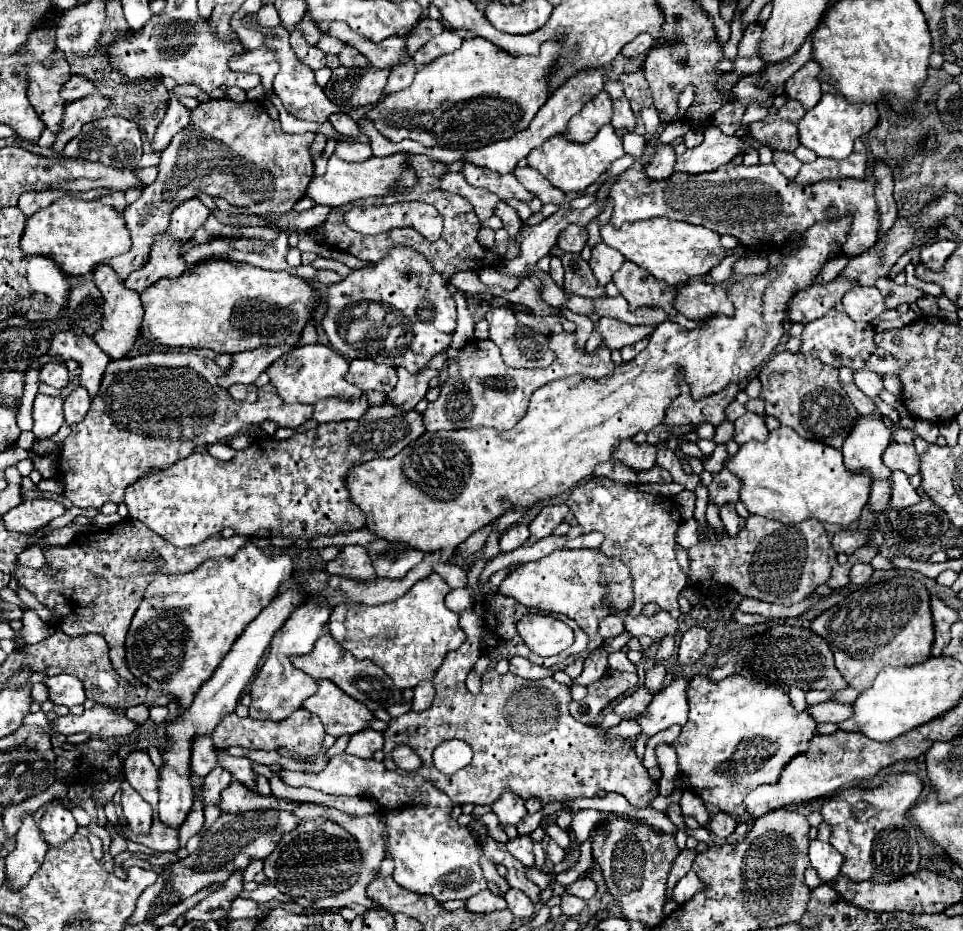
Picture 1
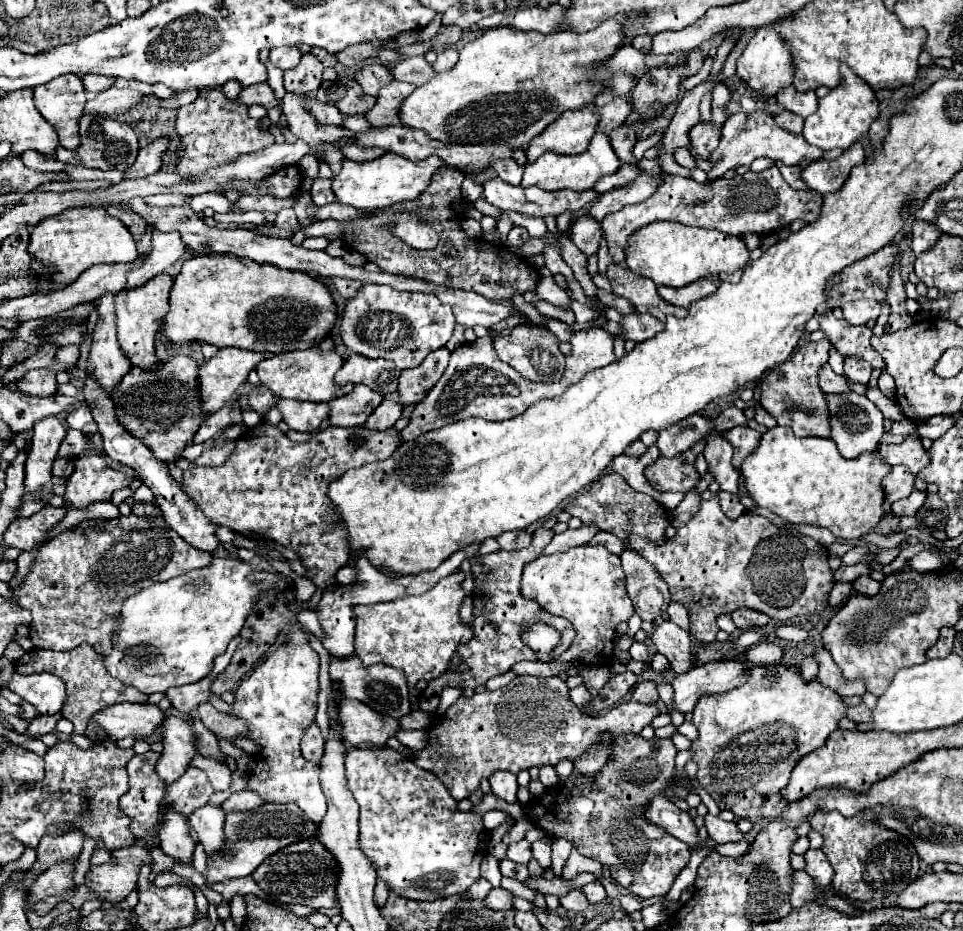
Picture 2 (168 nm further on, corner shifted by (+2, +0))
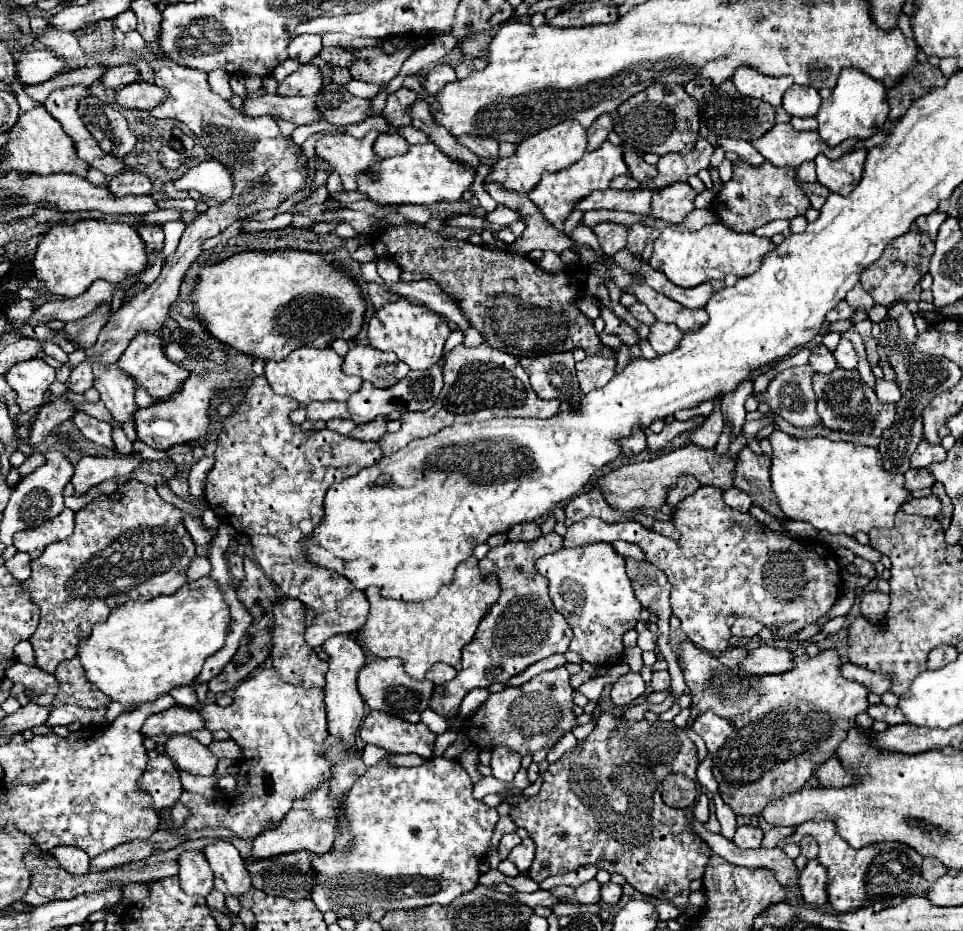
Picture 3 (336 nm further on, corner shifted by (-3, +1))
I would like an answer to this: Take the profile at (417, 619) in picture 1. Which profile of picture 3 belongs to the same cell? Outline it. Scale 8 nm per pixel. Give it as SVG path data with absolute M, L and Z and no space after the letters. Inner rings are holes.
M470 557L466 563L462 563L454 573L454 581L442 587L436 597L428 601L394 601L382 597L376 587L368 587L364 593L370 603L370 611L364 627L358 631L358 643L376 657L400 657L404 671L422 681L426 671L438 661L444 661L452 667L460 663L462 647L474 637L476 627L490 603L498 599L498 591L500 587L496 575L484 579L476 557Z

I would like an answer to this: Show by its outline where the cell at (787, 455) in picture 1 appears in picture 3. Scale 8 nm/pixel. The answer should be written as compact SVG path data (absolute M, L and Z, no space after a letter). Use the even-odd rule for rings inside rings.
M780 429L768 439L772 445L772 489L778 507L788 519L806 521L818 531L846 535L894 525L894 515L908 499L908 491L904 489L902 473L882 467L882 455L876 447L832 441L828 437L802 439Z

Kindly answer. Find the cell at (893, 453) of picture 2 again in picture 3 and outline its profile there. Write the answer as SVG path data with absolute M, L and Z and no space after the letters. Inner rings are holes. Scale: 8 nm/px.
M922 441L910 457L910 467L928 467L930 463L942 461L944 457L946 457L946 451L942 445L932 445L928 441Z

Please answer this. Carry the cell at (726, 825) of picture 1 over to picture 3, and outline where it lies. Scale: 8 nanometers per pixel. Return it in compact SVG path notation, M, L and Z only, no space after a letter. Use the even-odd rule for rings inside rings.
M740 825L738 829L736 829L736 835L734 835L734 843L740 847L740 849L758 849L760 847L760 843L762 843L762 829L760 827L756 827L756 829L752 829L752 827L748 827L748 825Z

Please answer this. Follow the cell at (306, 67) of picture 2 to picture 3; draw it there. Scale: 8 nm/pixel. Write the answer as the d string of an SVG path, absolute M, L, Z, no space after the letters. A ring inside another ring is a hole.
M300 65L298 71L278 83L278 95L316 97L322 89L322 71L314 65Z

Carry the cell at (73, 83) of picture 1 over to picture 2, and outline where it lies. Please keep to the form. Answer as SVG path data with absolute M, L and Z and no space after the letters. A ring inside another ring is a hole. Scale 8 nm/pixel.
M93 74L83 76L83 86L85 86L85 90L91 92L91 94L97 94L97 92L103 92L103 90L111 88L113 82L115 82L115 80L113 80L113 78L107 78L107 76L93 76Z

